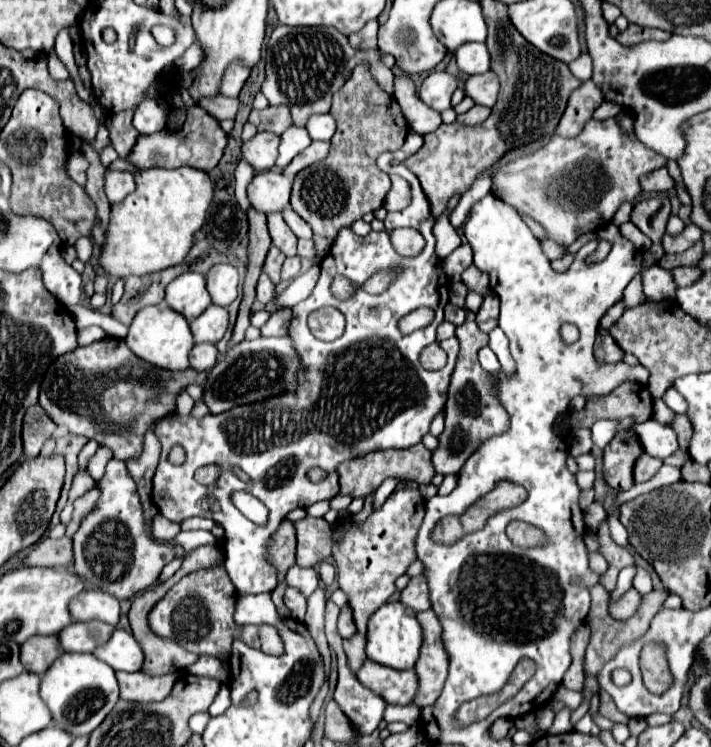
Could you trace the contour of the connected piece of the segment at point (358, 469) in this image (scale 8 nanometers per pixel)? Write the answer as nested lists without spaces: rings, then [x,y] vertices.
[[[422,442],[402,449],[402,451],[372,451],[360,459],[352,459],[344,465],[338,467],[340,471],[340,495],[352,495],[352,497],[366,497],[370,491],[380,487],[380,483],[390,477],[390,475],[400,475],[406,481],[418,481],[418,483],[430,483],[432,477],[436,475],[431,461],[432,452],[423,445]]]

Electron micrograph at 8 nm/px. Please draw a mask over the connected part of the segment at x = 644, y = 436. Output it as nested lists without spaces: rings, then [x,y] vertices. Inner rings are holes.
[[[648,419],[640,425],[636,425],[636,433],[642,441],[642,447],[648,455],[658,457],[658,459],[666,459],[670,455],[674,455],[680,445],[678,445],[678,435],[670,425],[662,425],[656,423],[654,419]]]

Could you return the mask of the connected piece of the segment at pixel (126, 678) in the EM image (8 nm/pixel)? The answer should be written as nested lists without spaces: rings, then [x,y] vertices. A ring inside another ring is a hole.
[[[118,671],[116,677],[120,683],[120,699],[136,703],[152,703],[152,701],[164,701],[170,695],[178,679],[178,673],[172,671],[160,677],[152,677],[146,675],[144,671],[138,673]]]

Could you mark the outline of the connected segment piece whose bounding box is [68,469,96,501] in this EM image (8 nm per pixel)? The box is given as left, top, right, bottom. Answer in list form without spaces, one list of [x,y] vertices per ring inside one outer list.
[[[80,469],[76,475],[74,475],[74,481],[72,481],[72,487],[70,487],[70,501],[82,497],[86,491],[90,491],[92,487],[96,487],[96,481],[90,477],[88,469]]]

